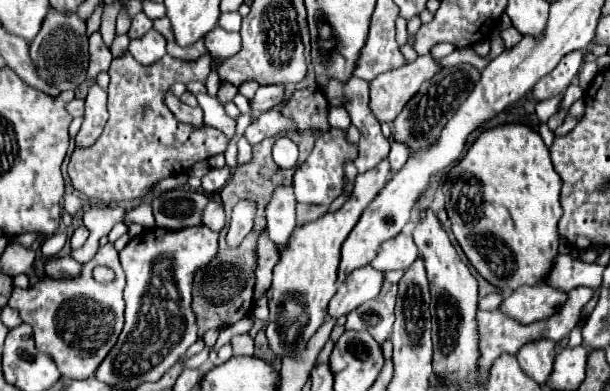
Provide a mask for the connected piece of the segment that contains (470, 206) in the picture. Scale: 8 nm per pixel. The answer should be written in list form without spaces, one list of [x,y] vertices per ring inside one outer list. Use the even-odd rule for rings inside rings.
[[[502,125],[484,131],[468,149],[466,157],[450,169],[442,191],[452,233],[478,275],[496,289],[514,291],[522,285],[540,285],[548,279],[558,257],[558,221],[562,217],[558,201],[560,185],[542,137],[526,125]]]

